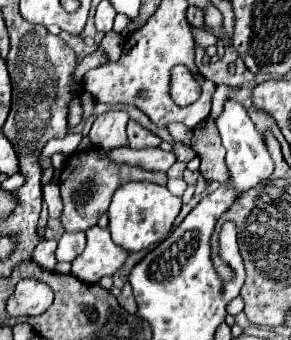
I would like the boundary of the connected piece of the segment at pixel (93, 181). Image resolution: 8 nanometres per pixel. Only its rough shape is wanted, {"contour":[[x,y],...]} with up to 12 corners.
{"contour":[[92,146],[60,174],[62,226],[86,232],[130,180],[166,184],[164,172],[118,164]]}

